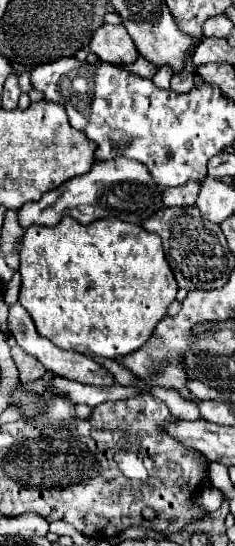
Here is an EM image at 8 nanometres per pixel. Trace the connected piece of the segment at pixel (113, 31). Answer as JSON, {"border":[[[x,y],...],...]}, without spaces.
{"border":[[[102,24],[94,32],[88,50],[96,54],[102,62],[110,62],[110,64],[130,64],[136,62],[138,58],[136,46],[132,38],[126,34],[126,28],[122,24],[120,26]]]}

